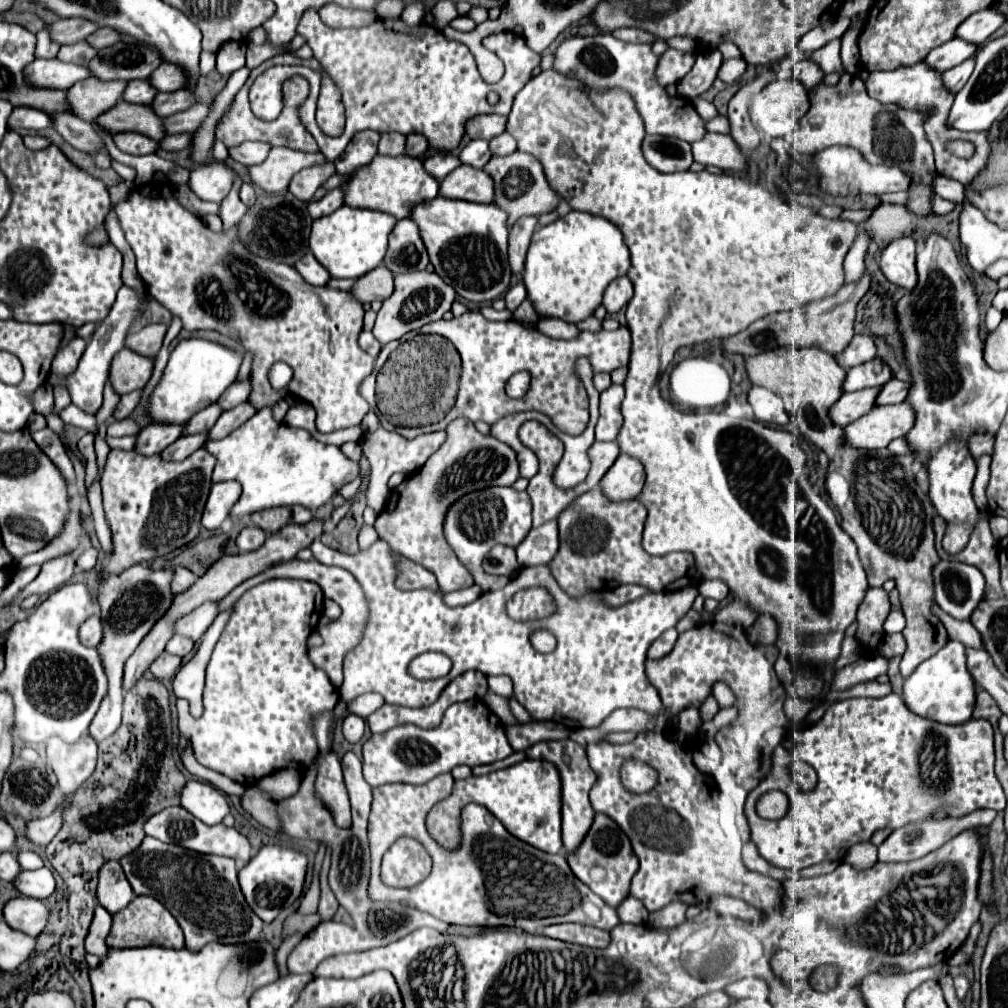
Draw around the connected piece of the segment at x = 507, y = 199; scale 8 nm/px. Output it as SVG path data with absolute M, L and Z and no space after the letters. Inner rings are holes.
M514 152L510 156L494 156L484 166L484 172L488 172L494 180L492 204L496 204L498 208L504 208L504 212L508 212L508 226L512 226L522 216L540 216L540 214L552 212L552 210L556 210L556 206L560 202L560 196L548 186L540 162L526 152Z

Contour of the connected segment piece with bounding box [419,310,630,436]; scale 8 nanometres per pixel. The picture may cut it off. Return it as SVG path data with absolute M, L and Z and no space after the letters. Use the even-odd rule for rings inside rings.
M468 310L460 318L426 324L419 333L446 336L456 346L462 358L460 392L456 398L456 408L452 408L452 412L448 412L448 416L442 422L428 426L426 432L444 430L444 426L458 416L464 416L472 422L484 420L488 424L494 424L500 416L506 416L510 412L536 410L546 414L552 420L552 424L562 432L572 436L580 434L588 424L588 400L586 390L574 372L576 360L588 356L594 372L612 372L620 366L626 366L630 356L630 332L626 326L618 328L616 332L580 332L576 340L554 340L538 330L522 328L514 320L490 322L478 310ZM520 370L530 372L530 390L520 400L512 400L506 396L504 384L512 374Z

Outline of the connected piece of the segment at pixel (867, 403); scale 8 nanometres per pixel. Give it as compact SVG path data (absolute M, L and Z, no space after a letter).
M864 388L858 392L850 392L850 394L842 394L840 400L836 400L836 404L832 404L830 410L830 420L844 428L846 424L854 422L856 418L864 416L866 412L870 412L874 408L874 400L876 400L878 388Z

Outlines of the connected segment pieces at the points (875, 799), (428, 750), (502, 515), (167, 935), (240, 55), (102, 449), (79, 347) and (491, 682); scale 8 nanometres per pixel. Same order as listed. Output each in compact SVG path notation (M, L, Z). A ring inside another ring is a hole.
M888 694L884 698L850 698L836 702L826 710L822 720L796 732L790 746L780 744L772 754L770 774L748 794L746 818L762 858L778 868L798 872L822 860L842 860L850 846L868 842L880 828L898 830L904 824L938 812L958 818L980 808L992 808L996 812L1006 808L1004 790L994 774L992 724L974 718L958 726L932 722L910 712L900 696ZM796 758L808 762L816 770L818 784L814 790L802 792L792 780L790 770ZM768 790L782 790L788 794L790 808L780 820L770 822L756 814L756 802Z
M468 700L448 706L442 724L434 730L416 730L414 724L402 724L378 738L368 738L362 748L362 774L370 786L390 782L424 784L438 774L450 772L454 766L466 764L474 768L492 764L504 760L512 752L500 718L484 702Z
M498 486L480 490L480 492L470 492L470 494L462 496L448 510L446 522L444 522L444 534L450 542L450 546L456 550L458 558L470 568L470 572L476 578L476 584L484 592L486 590L498 590L502 584L508 582L506 578L504 580L494 578L494 576L488 576L480 570L484 556L496 544L516 548L516 544L520 544L532 528L532 514L530 512L532 512L532 504L530 504L530 498L526 492L516 492L514 488L498 488Z
M136 896L126 908L112 914L112 928L106 938L110 948L144 948L144 946L162 946L162 948L182 948L184 936L182 928L174 920L174 916L154 898Z
M226 44L216 56L216 70L220 74L232 74L244 66L246 44Z
M96 434L96 458L98 458L98 468L100 468L100 470L102 470L102 466L104 466L104 458L108 456L108 452L110 452L110 448L108 448L106 440L104 440L100 434Z
M74 338L68 346L60 348L56 358L52 360L52 374L60 376L60 378L70 376L70 372L76 370L76 364L78 364L78 358L82 356L82 352L84 352L84 340L82 338Z
M488 676L488 686L498 696L504 698L512 696L512 680L508 676Z

